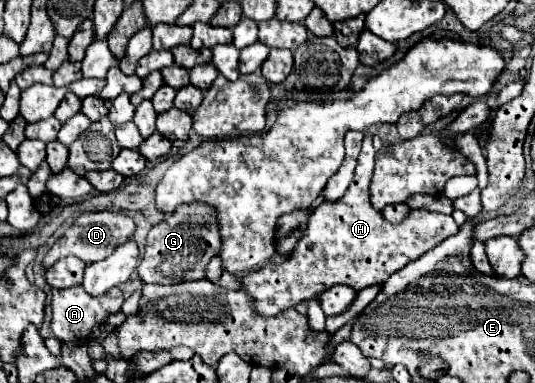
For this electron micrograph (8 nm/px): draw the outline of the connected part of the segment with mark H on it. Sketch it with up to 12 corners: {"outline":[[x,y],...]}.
{"outline":[[366,133],[340,201],[314,209],[290,259],[242,277],[276,315],[334,285],[382,285],[458,233],[452,215],[370,205]]}

